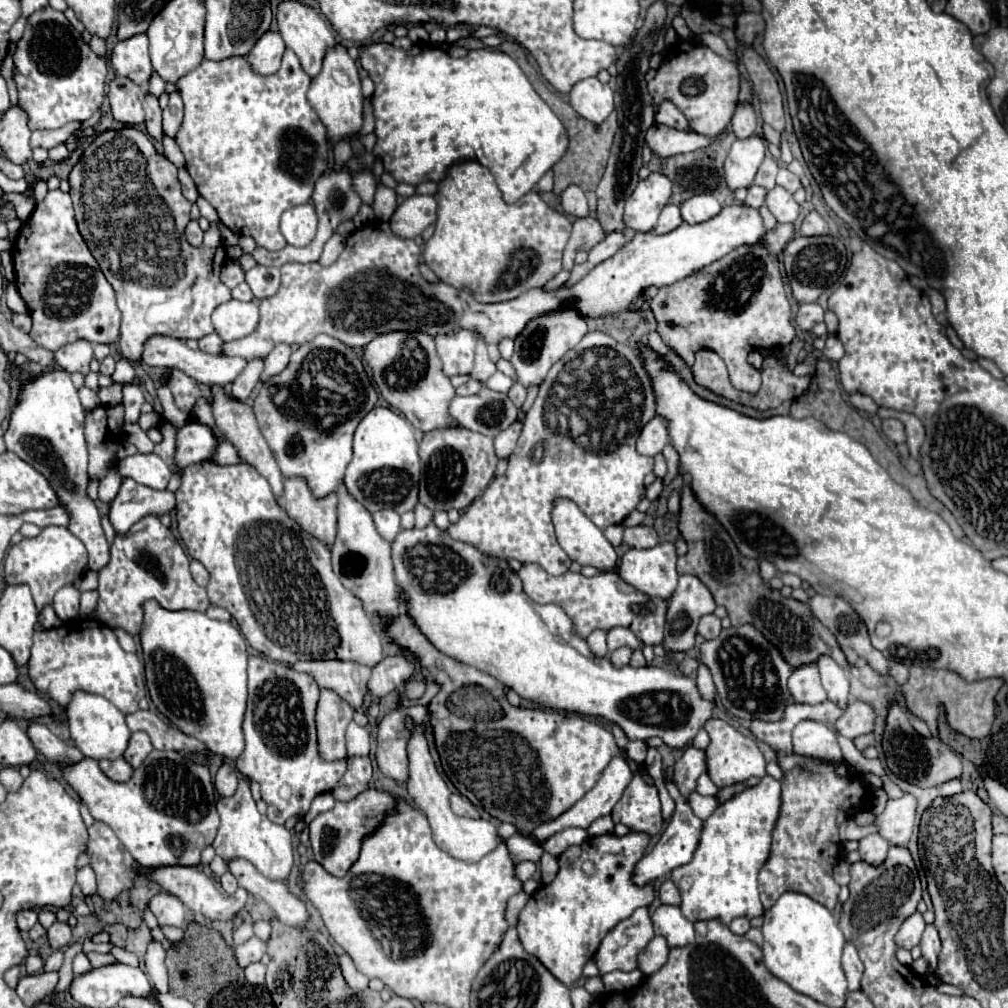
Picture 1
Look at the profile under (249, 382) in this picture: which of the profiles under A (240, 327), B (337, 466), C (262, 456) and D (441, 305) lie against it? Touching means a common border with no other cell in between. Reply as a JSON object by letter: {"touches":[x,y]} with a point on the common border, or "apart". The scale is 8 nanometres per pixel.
{"A":"apart","B":{"touches":[256,388]},"C":{"touches":[237,398]},"D":{"touches":[255,358]}}

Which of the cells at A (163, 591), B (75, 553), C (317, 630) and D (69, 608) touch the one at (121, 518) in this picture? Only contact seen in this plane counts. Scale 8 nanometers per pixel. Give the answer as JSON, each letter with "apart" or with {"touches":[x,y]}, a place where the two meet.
{"A":{"touches":[136,522]},"B":"apart","C":{"touches":[175,502]},"D":"apart"}

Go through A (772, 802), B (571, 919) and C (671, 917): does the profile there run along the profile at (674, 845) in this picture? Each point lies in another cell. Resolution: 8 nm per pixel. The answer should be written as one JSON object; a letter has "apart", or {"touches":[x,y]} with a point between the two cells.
{"A":{"touches":[694,851]},"B":{"touches":[635,873]},"C":"apart"}

